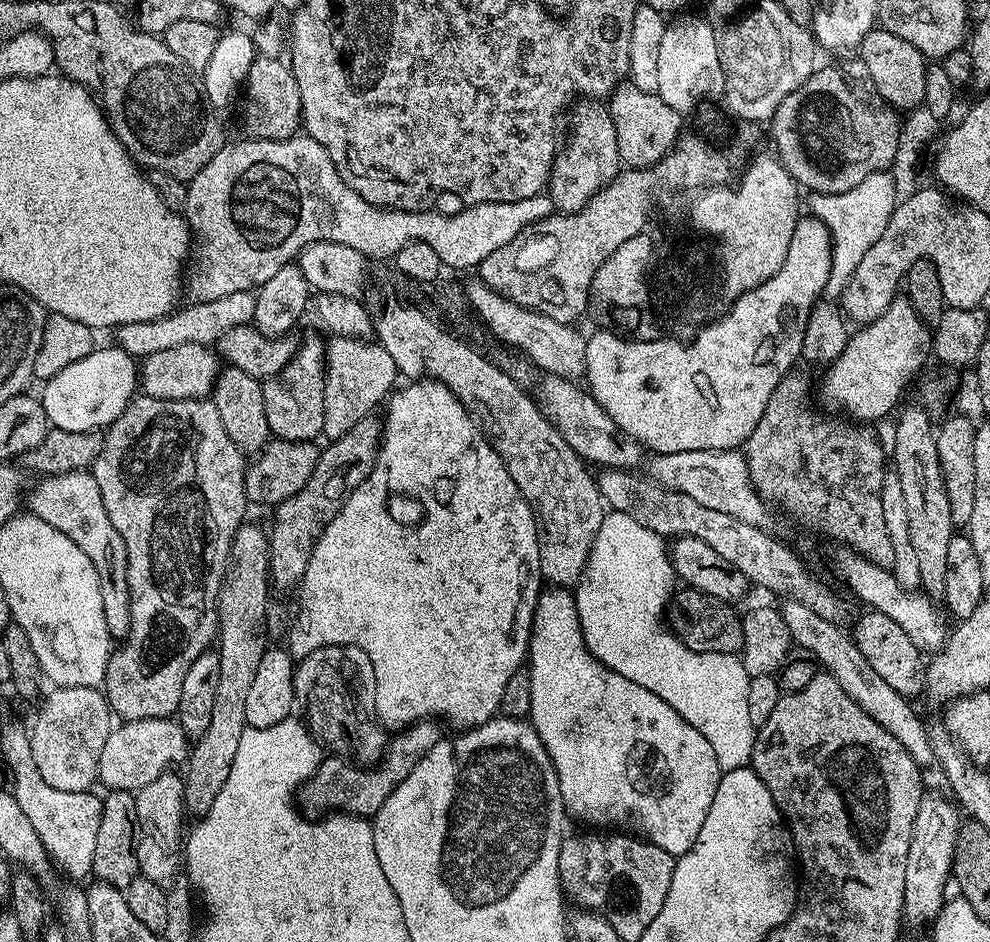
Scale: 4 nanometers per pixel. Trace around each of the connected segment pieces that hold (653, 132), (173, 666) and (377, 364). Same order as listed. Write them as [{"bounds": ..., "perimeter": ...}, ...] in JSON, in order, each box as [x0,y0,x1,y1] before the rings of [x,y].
[{"bounds":[606,82,682,168],"perimeter":[[[631,82],[620,87],[607,97],[606,107],[618,136],[618,150],[621,161],[628,168],[651,168],[676,144],[682,135],[681,113],[676,112],[655,92],[643,92]]]},{"bounds":[90,394,250,721],"perimeter":[[[140,394],[126,406],[124,413],[115,422],[108,425],[104,432],[102,454],[98,454],[90,471],[92,477],[98,482],[98,490],[102,490],[102,502],[106,505],[106,514],[110,514],[110,522],[114,522],[114,530],[118,530],[118,534],[122,534],[122,542],[126,542],[128,586],[130,588],[130,630],[123,643],[113,651],[112,657],[108,659],[102,691],[108,698],[109,708],[121,721],[175,717],[179,710],[182,682],[185,681],[190,666],[197,661],[199,655],[209,651],[217,639],[216,595],[224,577],[232,539],[240,525],[245,523],[244,511],[249,511],[250,508],[244,493],[245,467],[245,453],[231,441],[230,435],[226,434],[218,410],[213,401],[208,398],[202,400],[159,400]]]},{"bounds":[323,336,398,441],"perimeter":[[[335,336],[327,341],[324,354],[326,365],[326,398],[324,399],[323,435],[334,441],[350,430],[364,416],[371,416],[382,401],[393,391],[398,380],[396,363],[379,344],[354,337]]]}]

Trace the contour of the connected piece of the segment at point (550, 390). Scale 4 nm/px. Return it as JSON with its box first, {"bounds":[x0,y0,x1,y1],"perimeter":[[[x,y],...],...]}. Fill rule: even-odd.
{"bounds":[534,374,646,469],"perimeter":[[[544,374],[535,385],[534,396],[544,417],[558,430],[558,434],[562,434],[570,450],[574,450],[581,460],[592,466],[600,464],[601,469],[639,469],[640,459],[642,464],[646,456],[644,445],[630,438],[630,434],[626,434],[626,430],[622,430],[622,426],[618,426],[618,422],[614,422],[606,410],[602,410],[592,393],[579,383]]]}

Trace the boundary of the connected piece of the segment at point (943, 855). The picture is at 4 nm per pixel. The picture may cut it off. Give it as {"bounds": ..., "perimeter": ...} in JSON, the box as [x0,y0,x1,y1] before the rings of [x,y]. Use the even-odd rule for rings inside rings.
{"bounds":[904,792,962,925],"perimeter":[[[936,792],[920,800],[912,827],[909,853],[906,860],[904,915],[908,921],[921,920],[931,925],[946,907],[944,886],[952,876],[953,855],[956,852],[957,832],[962,823],[959,807],[949,798]],[[934,919],[932,922],[931,920]]]}

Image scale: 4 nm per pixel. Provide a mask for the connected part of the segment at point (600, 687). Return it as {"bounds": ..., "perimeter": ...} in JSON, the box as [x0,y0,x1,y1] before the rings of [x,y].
{"bounds":[526,586,722,856],"perimeter":[[[548,586],[541,591],[532,619],[526,664],[530,674],[530,723],[554,762],[565,813],[588,824],[584,826],[613,824],[613,829],[662,846],[671,856],[686,854],[694,846],[702,822],[706,822],[714,794],[718,794],[722,773],[710,742],[674,706],[662,702],[658,694],[611,672],[602,661],[593,658],[580,629],[573,593],[563,587]]]}

